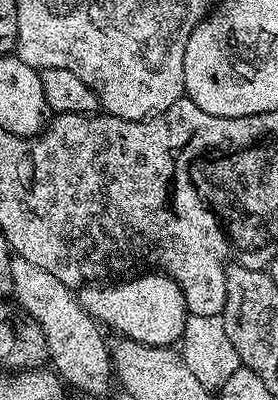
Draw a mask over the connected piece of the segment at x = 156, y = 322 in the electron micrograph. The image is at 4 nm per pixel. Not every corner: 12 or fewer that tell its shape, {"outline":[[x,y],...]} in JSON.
{"outline":[[170,275],[80,288],[81,308],[147,347],[173,347],[185,298]]}

